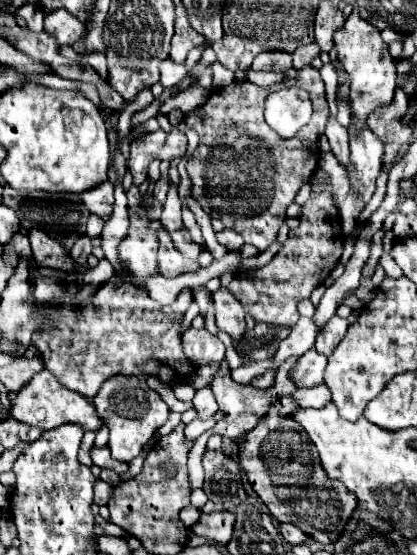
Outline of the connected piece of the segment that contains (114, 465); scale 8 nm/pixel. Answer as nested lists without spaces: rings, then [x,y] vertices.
[[[93,446],[93,448],[91,448],[91,460],[93,460],[93,464],[97,464],[97,466],[101,466],[101,468],[111,468],[111,470],[115,470],[115,472],[119,472],[119,474],[125,474],[127,468],[129,468],[127,464],[117,462],[115,458],[111,458],[109,446],[101,446],[101,448]]]

